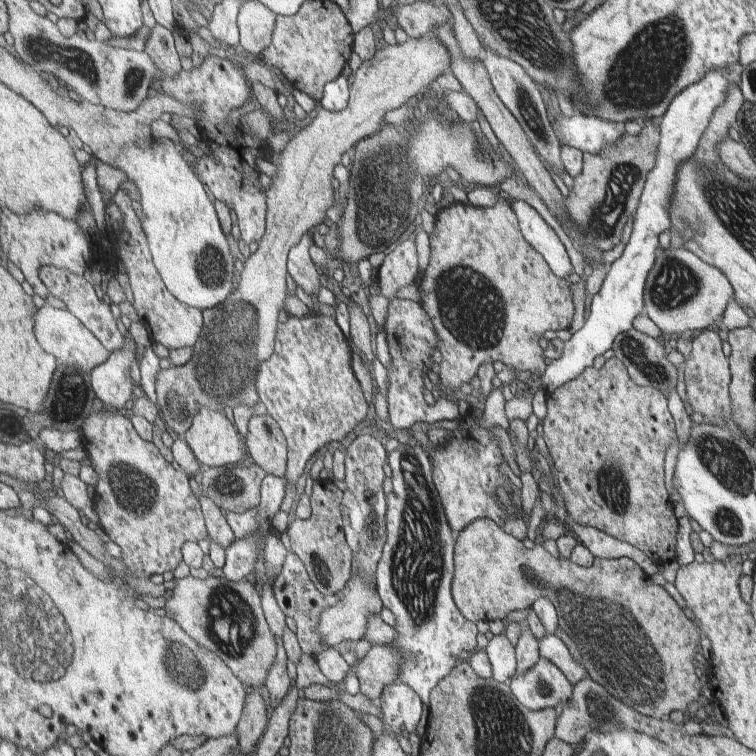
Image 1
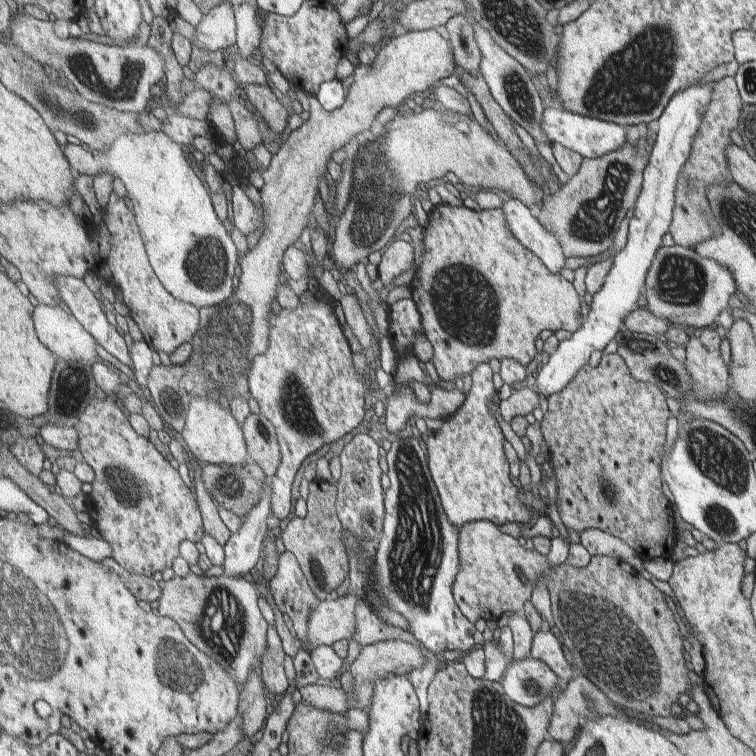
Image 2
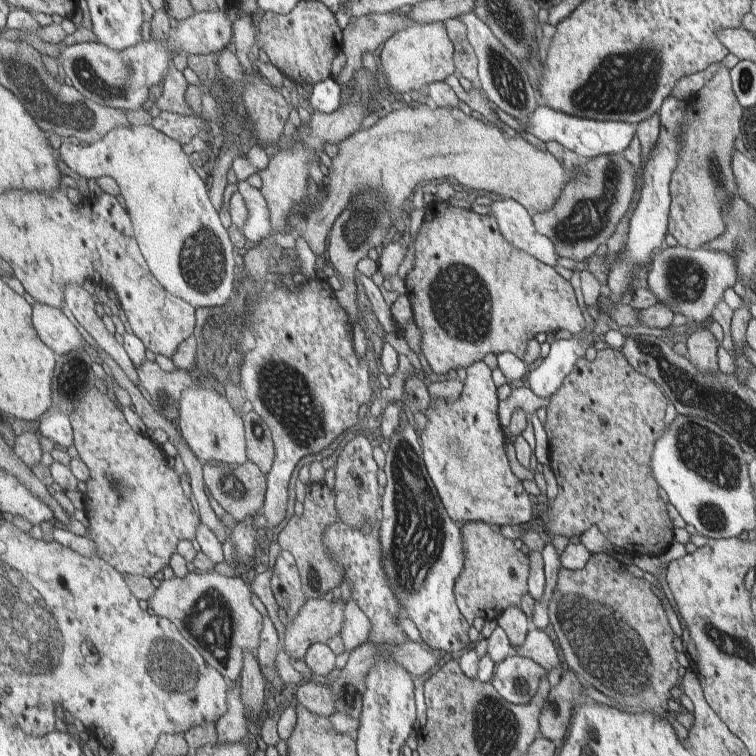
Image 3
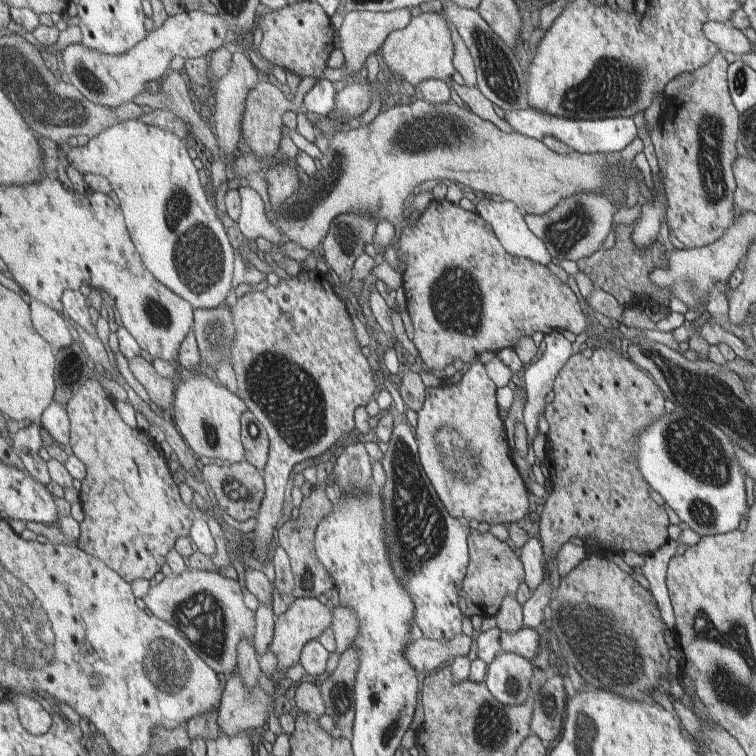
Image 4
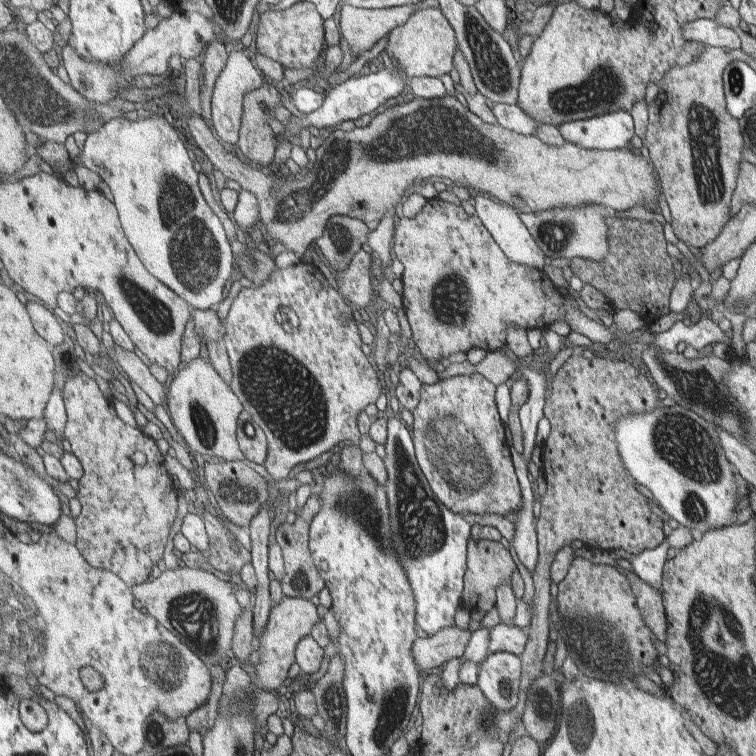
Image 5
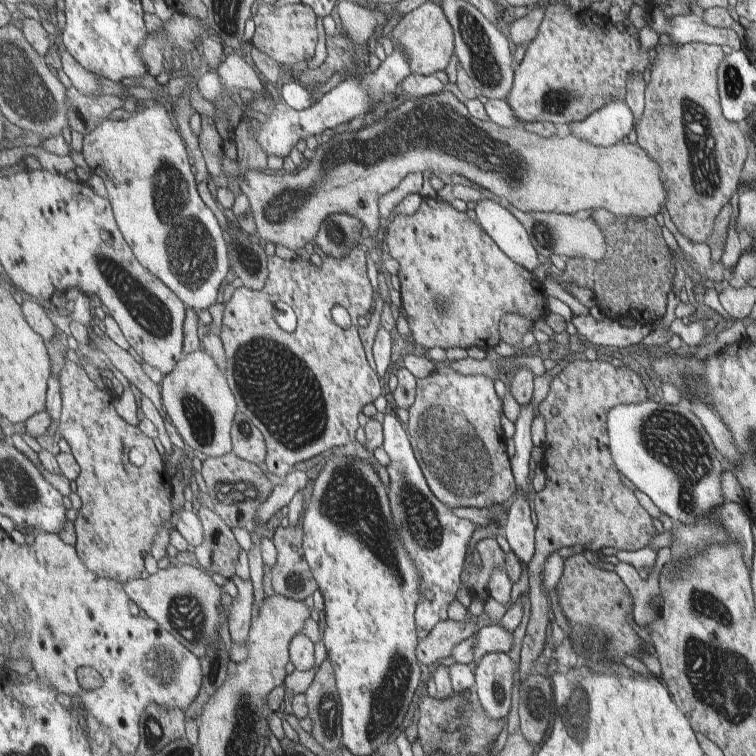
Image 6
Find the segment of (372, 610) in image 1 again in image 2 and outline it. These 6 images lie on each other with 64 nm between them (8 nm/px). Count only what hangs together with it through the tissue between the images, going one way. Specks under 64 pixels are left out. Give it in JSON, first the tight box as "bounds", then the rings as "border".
{"bounds":[307,594,356,652],"border":[[[356,594],[335,596],[332,601],[321,601],[309,616],[307,652],[321,645],[331,645],[346,639],[351,640],[355,631]]]}

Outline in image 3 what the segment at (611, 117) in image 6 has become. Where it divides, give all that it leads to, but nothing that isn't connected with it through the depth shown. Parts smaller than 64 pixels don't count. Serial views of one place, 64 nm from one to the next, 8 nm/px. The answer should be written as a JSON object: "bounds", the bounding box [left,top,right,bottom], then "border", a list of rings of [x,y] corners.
{"bounds":[524,104,637,161],"border":[[[546,104],[541,105],[539,110],[529,118],[529,126],[524,126],[526,132],[531,133],[539,140],[543,142],[555,140],[565,148],[574,151],[584,161],[627,150],[635,138],[635,128],[637,128],[636,124],[628,122],[601,121],[571,116],[565,111],[555,110]]]}

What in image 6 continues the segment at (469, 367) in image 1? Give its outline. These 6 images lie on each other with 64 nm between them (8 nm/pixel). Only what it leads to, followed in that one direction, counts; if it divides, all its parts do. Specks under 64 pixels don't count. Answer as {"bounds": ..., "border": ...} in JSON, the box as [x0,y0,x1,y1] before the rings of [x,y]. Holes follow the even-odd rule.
{"bounds":[388,198,651,352],"border":[[[423,198],[416,213],[411,216],[399,213],[388,228],[388,256],[400,263],[402,306],[407,314],[411,336],[426,352],[435,347],[447,350],[471,346],[487,351],[499,344],[499,322],[504,314],[517,313],[531,322],[545,320],[549,314],[543,283],[531,274],[529,268],[509,258],[477,219],[474,222],[466,212],[457,210],[443,199]],[[574,316],[573,325],[581,338],[589,345],[601,350],[603,346],[614,348],[633,347],[639,340],[651,332],[650,324],[636,323],[633,327],[625,327],[619,321],[607,319],[599,322],[588,316]]]}

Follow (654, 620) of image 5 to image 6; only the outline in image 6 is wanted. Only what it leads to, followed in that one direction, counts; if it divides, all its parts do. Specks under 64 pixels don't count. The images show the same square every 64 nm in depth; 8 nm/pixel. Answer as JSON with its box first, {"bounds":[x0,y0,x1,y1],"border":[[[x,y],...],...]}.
{"bounds":[615,547,670,628],"border":[[[668,547],[659,548],[651,573],[645,577],[631,564],[616,562],[615,574],[625,582],[633,598],[633,621],[640,628],[647,627],[649,622],[658,618],[659,607],[653,604],[653,600],[660,595],[659,572],[663,564],[670,560],[670,555]]]}

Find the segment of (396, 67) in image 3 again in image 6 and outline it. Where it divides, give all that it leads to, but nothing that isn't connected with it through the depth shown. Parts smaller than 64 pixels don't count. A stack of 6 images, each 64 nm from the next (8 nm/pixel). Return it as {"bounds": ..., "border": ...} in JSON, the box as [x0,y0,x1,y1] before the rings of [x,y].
{"bounds":[391,2,456,75],"border":[[[427,2],[398,21],[392,30],[391,43],[404,53],[415,74],[435,75],[436,72],[449,68],[449,62],[456,54],[456,32],[444,8],[437,2]]]}

